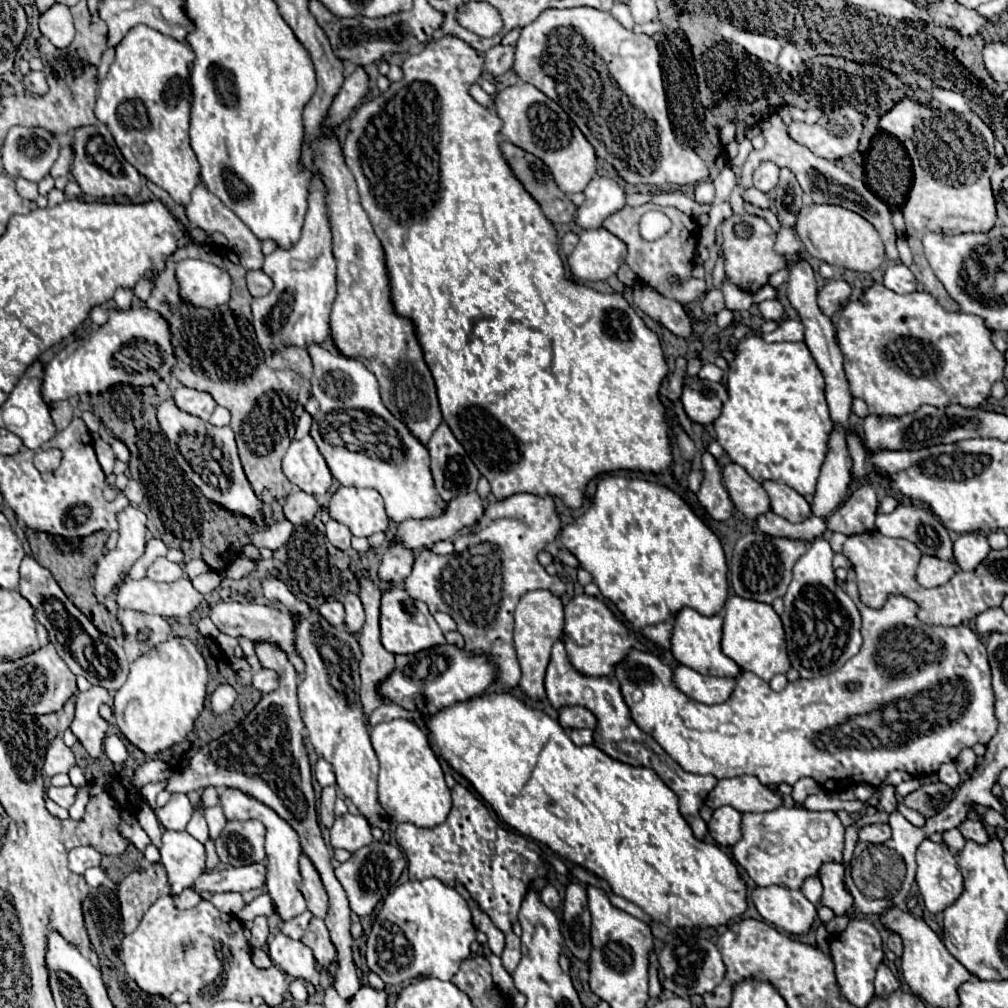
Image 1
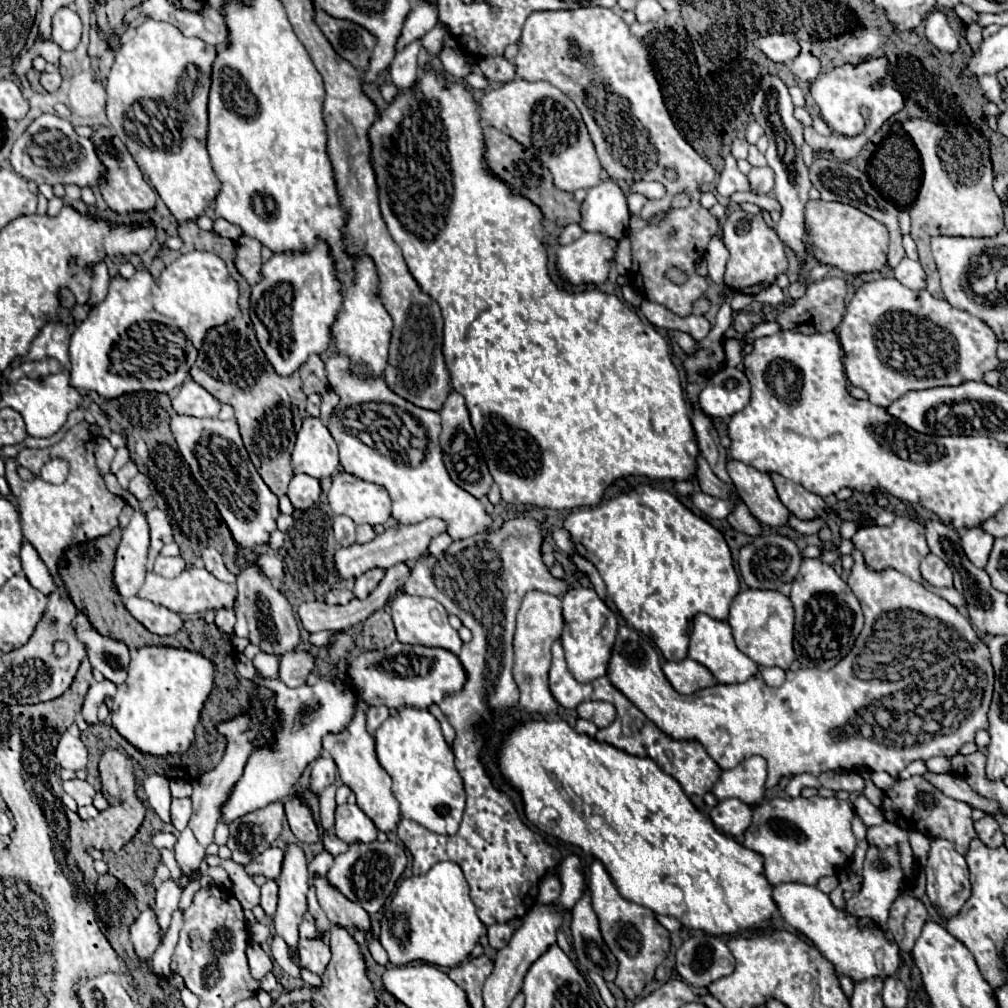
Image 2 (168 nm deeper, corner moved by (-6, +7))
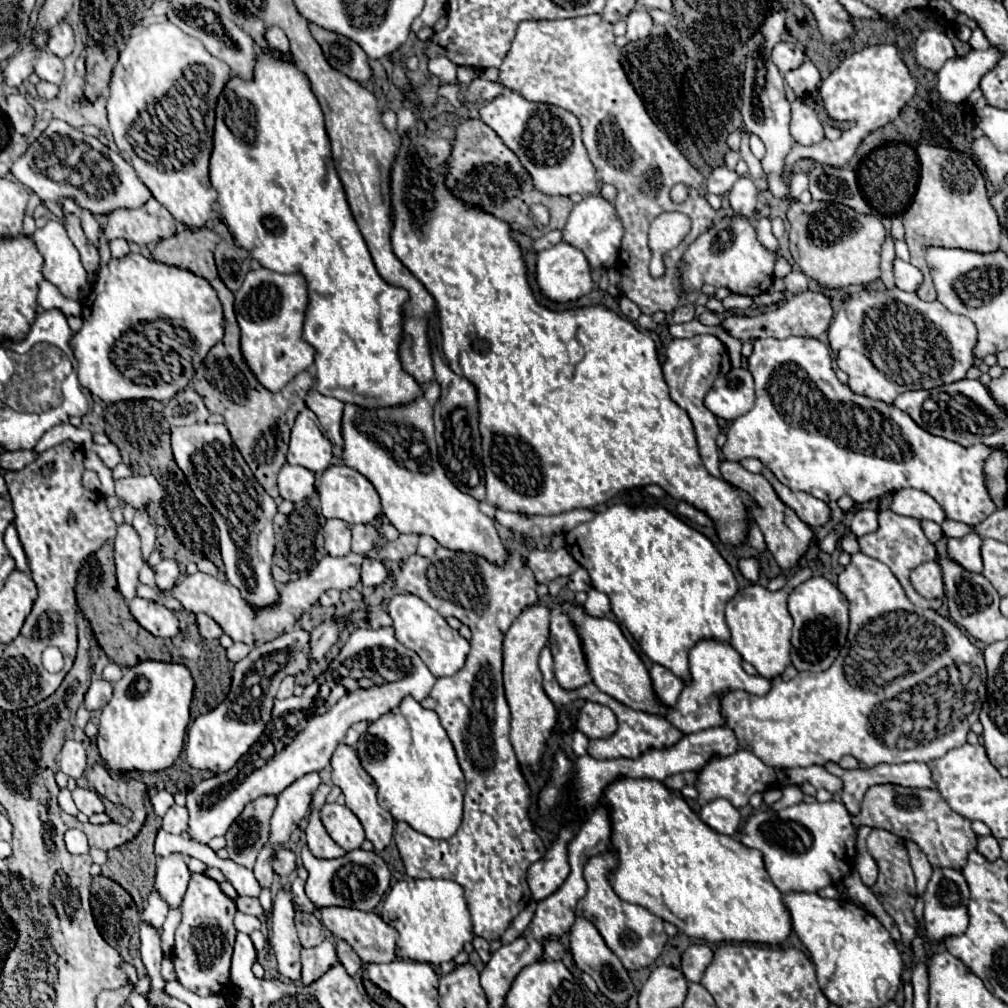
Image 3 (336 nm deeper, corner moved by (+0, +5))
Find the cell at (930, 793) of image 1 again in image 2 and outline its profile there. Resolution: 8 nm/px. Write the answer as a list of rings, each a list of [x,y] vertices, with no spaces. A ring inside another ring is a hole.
[[[911,776],[909,780],[899,780],[893,786],[893,790],[885,792],[881,810],[889,822],[895,822],[903,830],[919,830],[929,838],[935,836],[935,838],[945,838],[953,842],[959,854],[963,856],[969,850],[969,842],[977,838],[973,820],[971,820],[971,806],[945,796],[939,788],[935,788],[923,776]]]

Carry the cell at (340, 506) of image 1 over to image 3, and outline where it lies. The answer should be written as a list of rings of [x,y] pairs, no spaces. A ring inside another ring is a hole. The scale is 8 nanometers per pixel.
[[[333,464],[323,472],[319,498],[321,498],[321,510],[325,518],[341,518],[349,524],[369,524],[373,516],[381,514],[381,500],[373,484],[355,468],[345,464]]]

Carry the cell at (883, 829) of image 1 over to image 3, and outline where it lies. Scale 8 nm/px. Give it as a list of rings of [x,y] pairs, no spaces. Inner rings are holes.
[[[879,828],[871,830],[871,834],[867,836],[867,850],[879,866],[879,878],[871,890],[877,896],[877,900],[883,904],[885,912],[895,920],[895,924],[901,932],[901,944],[911,946],[911,942],[915,938],[915,930],[917,930],[917,920],[913,914],[917,892],[915,892],[915,876],[909,866],[907,850],[899,844],[899,838],[895,834],[891,834],[887,830],[879,830]]]

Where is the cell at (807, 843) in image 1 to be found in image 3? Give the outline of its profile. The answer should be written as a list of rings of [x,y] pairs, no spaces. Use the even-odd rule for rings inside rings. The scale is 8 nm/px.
[[[829,800],[829,802],[813,802],[805,804],[799,802],[795,806],[783,808],[779,812],[763,810],[755,812],[739,832],[739,840],[749,846],[763,852],[765,868],[773,880],[773,884],[779,888],[779,892],[819,892],[825,886],[835,886],[841,882],[841,878],[851,870],[855,860],[855,828],[849,820],[849,812],[841,802]]]

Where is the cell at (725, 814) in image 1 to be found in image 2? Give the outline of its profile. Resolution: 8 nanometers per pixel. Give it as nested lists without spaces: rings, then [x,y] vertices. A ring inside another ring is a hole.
[[[737,798],[721,800],[711,810],[711,820],[719,832],[729,836],[741,836],[751,824],[751,808]]]

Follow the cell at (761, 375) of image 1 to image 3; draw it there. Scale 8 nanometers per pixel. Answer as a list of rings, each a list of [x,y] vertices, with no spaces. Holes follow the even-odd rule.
[[[759,338],[749,356],[749,372],[755,378],[757,400],[747,414],[731,424],[727,442],[721,448],[725,460],[759,458],[779,482],[793,490],[809,492],[823,502],[837,502],[847,494],[857,504],[865,504],[893,490],[917,488],[931,494],[943,506],[947,518],[969,526],[979,524],[995,512],[983,478],[983,462],[989,456],[985,444],[961,448],[959,444],[929,434],[893,404],[855,394],[847,384],[839,382],[831,366],[829,350],[817,338]]]

